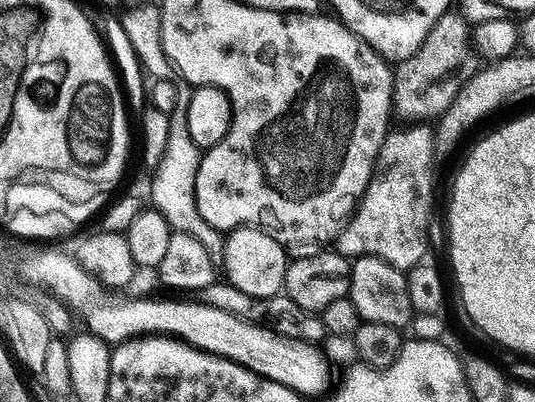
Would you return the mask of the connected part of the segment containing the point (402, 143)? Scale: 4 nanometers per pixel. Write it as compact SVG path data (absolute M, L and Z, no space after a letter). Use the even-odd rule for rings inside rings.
M405 124L402 130L390 129L381 145L381 155L373 171L365 194L358 201L349 223L337 237L336 253L344 254L350 260L378 258L391 264L396 270L408 272L413 266L426 261L429 250L429 221L433 218L433 161L439 155L437 136L429 124Z

